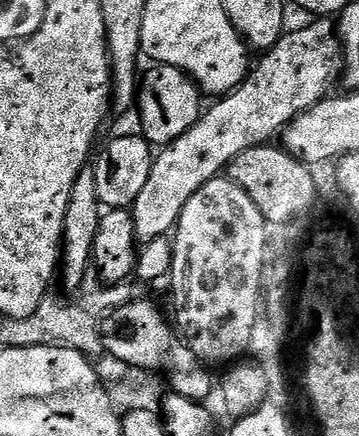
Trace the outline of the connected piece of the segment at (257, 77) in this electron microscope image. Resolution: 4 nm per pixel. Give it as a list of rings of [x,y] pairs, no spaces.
[[[316,18],[313,24],[305,28],[296,28],[285,31],[275,46],[267,49],[260,60],[260,65],[253,67],[233,92],[226,96],[219,97],[212,109],[205,111],[186,134],[182,134],[174,142],[163,145],[155,153],[150,170],[150,178],[142,186],[138,198],[132,203],[130,213],[133,220],[133,230],[137,241],[141,245],[149,244],[154,238],[168,236],[175,229],[182,206],[194,198],[196,191],[203,184],[213,183],[216,176],[225,171],[229,161],[237,156],[242,150],[250,150],[257,146],[264,146],[269,143],[272,135],[283,133],[288,124],[301,116],[307,108],[312,108],[329,95],[328,87],[332,79],[337,79],[342,68],[342,49],[338,39],[338,28],[331,19]]]

